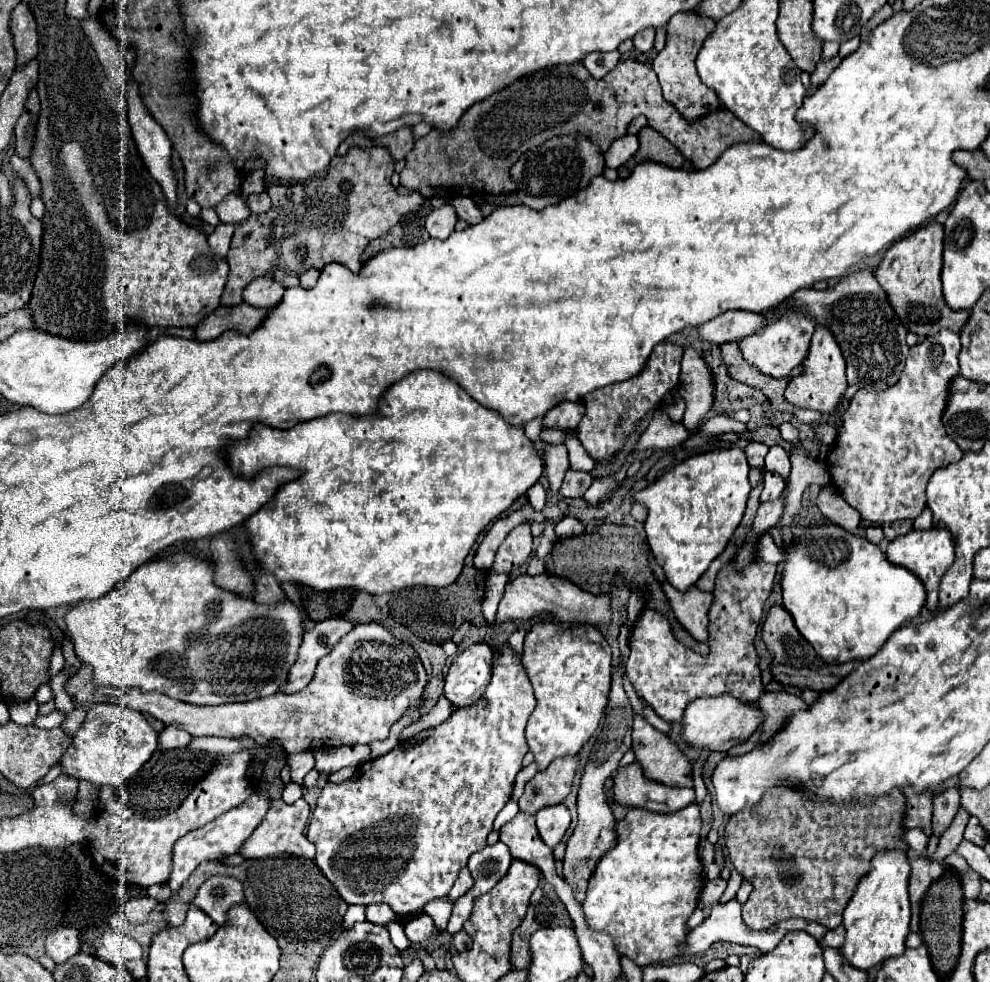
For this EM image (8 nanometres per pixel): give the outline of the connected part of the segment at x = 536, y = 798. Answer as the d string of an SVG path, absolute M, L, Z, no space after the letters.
M575 757L555 759L545 771L539 771L527 785L525 793L519 799L519 809L535 815L547 805L559 805L571 791L571 783L579 769Z

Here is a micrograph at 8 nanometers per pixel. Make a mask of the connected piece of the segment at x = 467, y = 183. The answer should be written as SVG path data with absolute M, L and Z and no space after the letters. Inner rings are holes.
M633 59L621 61L603 79L591 79L581 63L555 65L525 75L475 103L463 113L455 129L445 133L433 129L429 135L417 139L415 147L405 157L407 167L401 171L401 185L427 199L453 199L483 189L487 193L509 193L517 189L509 169L527 149L545 143L549 137L585 133L607 151L615 139L627 135L627 127L637 115L645 115L649 125L665 135L697 169L715 163L733 143L759 139L753 129L743 125L725 107L697 123L687 123L671 103L663 99L655 71ZM485 151L495 153L487 155Z

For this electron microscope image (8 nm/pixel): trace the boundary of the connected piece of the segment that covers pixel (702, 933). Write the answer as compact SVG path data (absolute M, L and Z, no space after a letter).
M733 897L733 899L727 901L727 903L715 905L713 911L711 911L711 915L709 915L699 927L695 927L695 929L689 933L689 939L687 939L689 945L687 945L687 949L685 949L685 955L701 953L701 951L709 949L713 943L719 943L719 941L723 941L723 943L737 943L737 945L753 945L753 947L761 949L763 953L767 953L767 951L771 951L789 931L795 931L795 929L807 931L807 933L813 935L815 939L819 939L819 935L823 935L823 931L827 931L827 929L821 927L819 923L809 923L809 921L803 921L803 919L787 919L787 921L783 921L783 923L777 923L771 931L753 931L753 929L749 929L749 927L743 923L743 919L741 919L741 903Z

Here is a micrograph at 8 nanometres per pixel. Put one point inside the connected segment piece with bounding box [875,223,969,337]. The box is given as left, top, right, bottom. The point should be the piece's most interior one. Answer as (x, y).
(910, 272)

